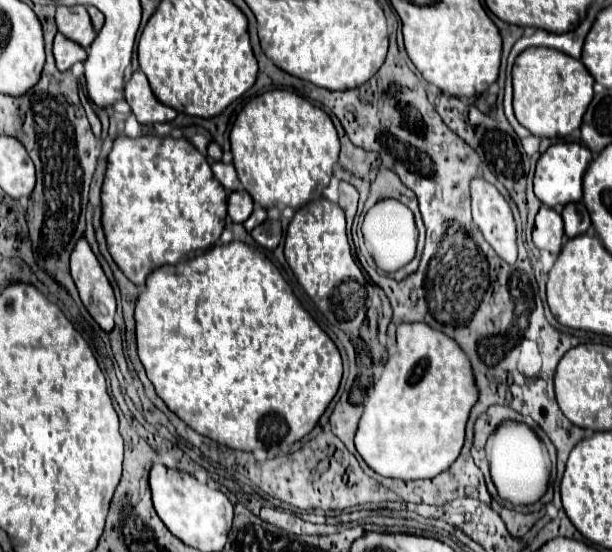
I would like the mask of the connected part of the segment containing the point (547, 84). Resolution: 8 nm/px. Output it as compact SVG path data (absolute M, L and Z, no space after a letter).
M530 47L518 55L514 69L512 69L512 85L514 85L514 113L516 119L538 137L566 137L574 129L580 127L582 115L586 113L592 97L594 97L594 77L588 73L582 61L576 61L574 57L560 53L556 49L544 49L544 47Z

